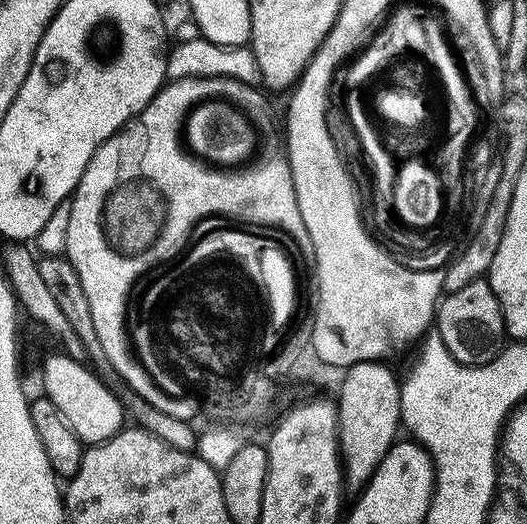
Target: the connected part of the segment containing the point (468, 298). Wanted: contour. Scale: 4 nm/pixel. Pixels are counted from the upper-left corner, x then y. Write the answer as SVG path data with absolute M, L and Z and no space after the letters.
M480 281L465 285L465 289L460 291L450 292L439 304L437 335L460 367L484 367L492 363L508 342L509 328L503 316L501 301L497 301L490 282Z

